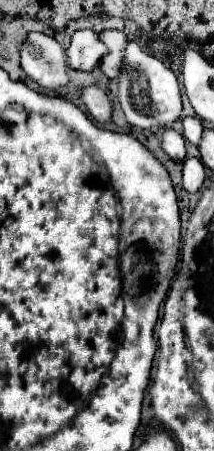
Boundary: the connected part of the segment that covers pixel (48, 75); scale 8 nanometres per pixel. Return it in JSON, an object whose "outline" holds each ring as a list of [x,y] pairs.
{"outline":[[[28,33],[22,51],[22,69],[42,89],[58,91],[68,85],[68,55],[66,49],[44,33]]]}

